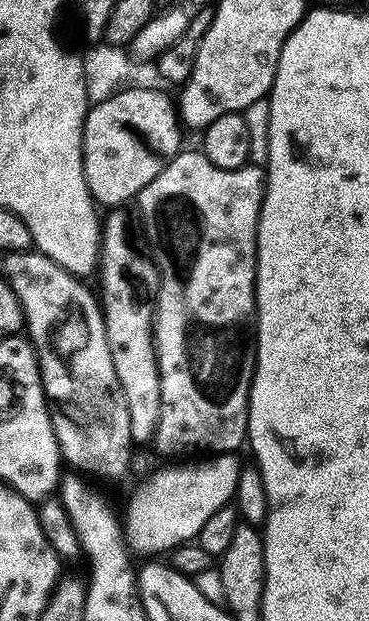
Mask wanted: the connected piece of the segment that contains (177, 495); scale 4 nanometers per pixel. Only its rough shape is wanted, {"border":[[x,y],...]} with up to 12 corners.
{"border":[[220,454],[153,474],[123,528],[141,555],[194,542],[236,496]]}

